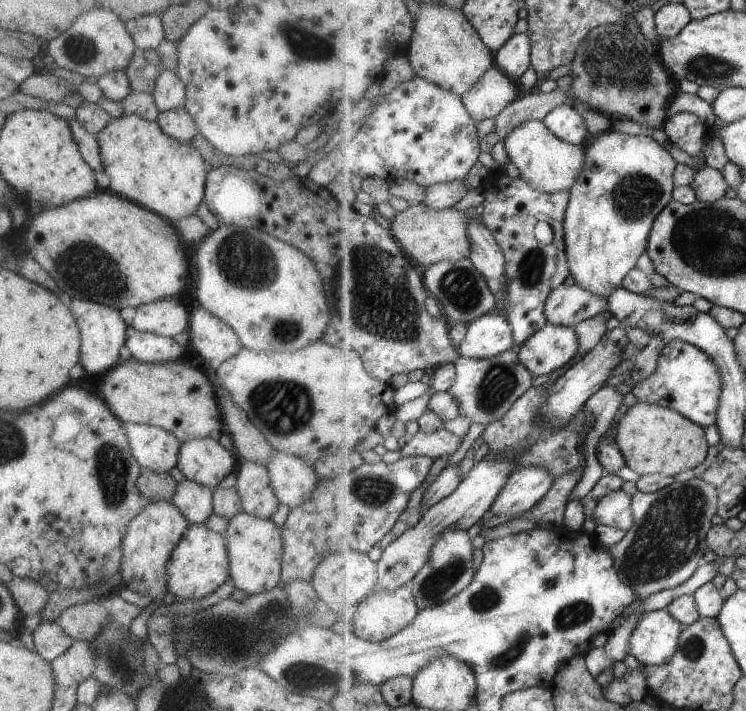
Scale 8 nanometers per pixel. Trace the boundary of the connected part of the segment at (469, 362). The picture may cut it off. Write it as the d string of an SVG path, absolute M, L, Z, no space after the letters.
M511 349L503 354L493 358L476 359L471 357L463 357L457 359L456 369L458 370L455 384L446 390L451 396L456 397L460 404L461 415L466 416L471 424L488 424L503 418L509 412L509 409L518 401L521 396L534 386L534 374L519 360L517 350Z

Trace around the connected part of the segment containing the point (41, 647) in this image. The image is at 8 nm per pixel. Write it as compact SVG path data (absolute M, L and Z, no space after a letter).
M41 621L32 632L32 641L37 654L50 663L56 656L65 652L73 640L55 623Z

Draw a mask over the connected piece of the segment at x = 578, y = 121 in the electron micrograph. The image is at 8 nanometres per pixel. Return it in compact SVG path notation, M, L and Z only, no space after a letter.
M569 103L556 106L543 121L557 138L572 145L583 145L585 138L589 136L587 120Z

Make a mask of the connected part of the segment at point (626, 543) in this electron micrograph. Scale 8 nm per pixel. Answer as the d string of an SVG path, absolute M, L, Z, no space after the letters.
M697 476L689 481L675 481L654 493L638 490L634 494L636 523L617 543L605 546L616 558L615 568L621 580L635 589L635 601L674 589L696 574L709 550L707 536L713 528L711 520L718 514L718 502L718 488Z

